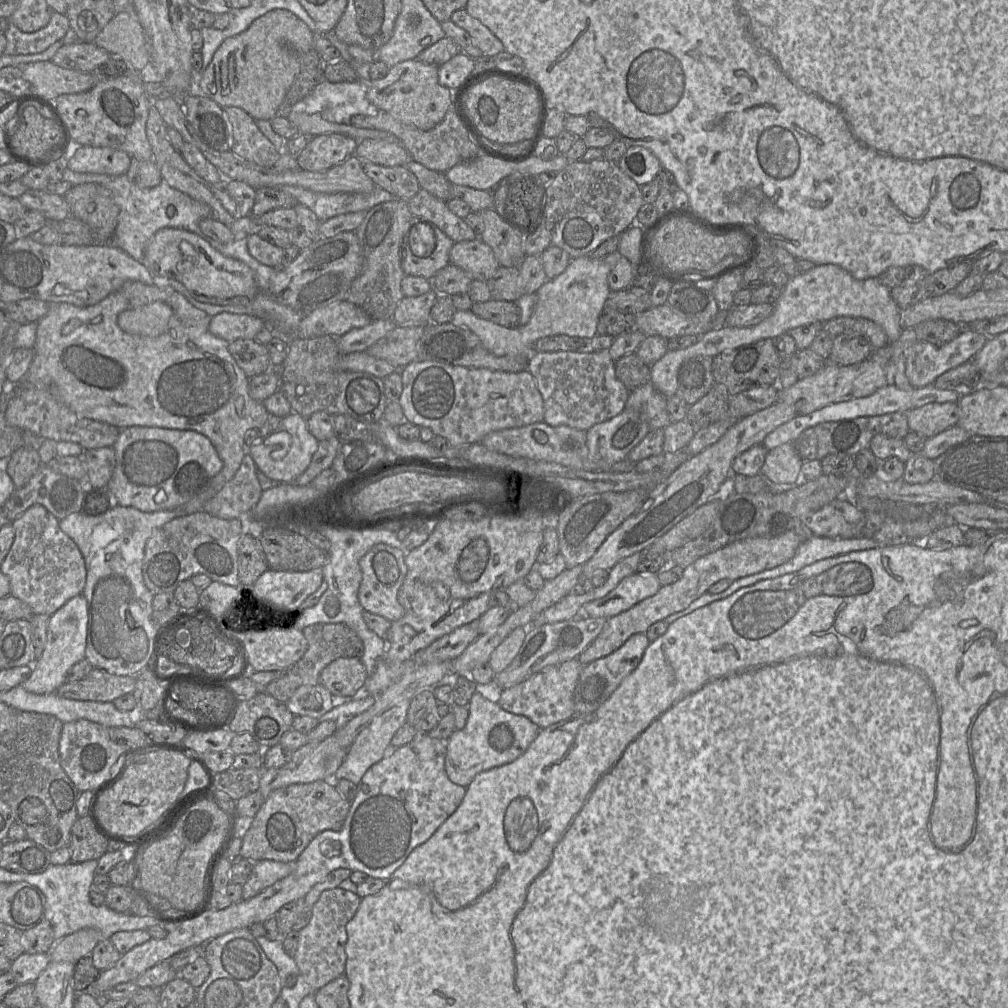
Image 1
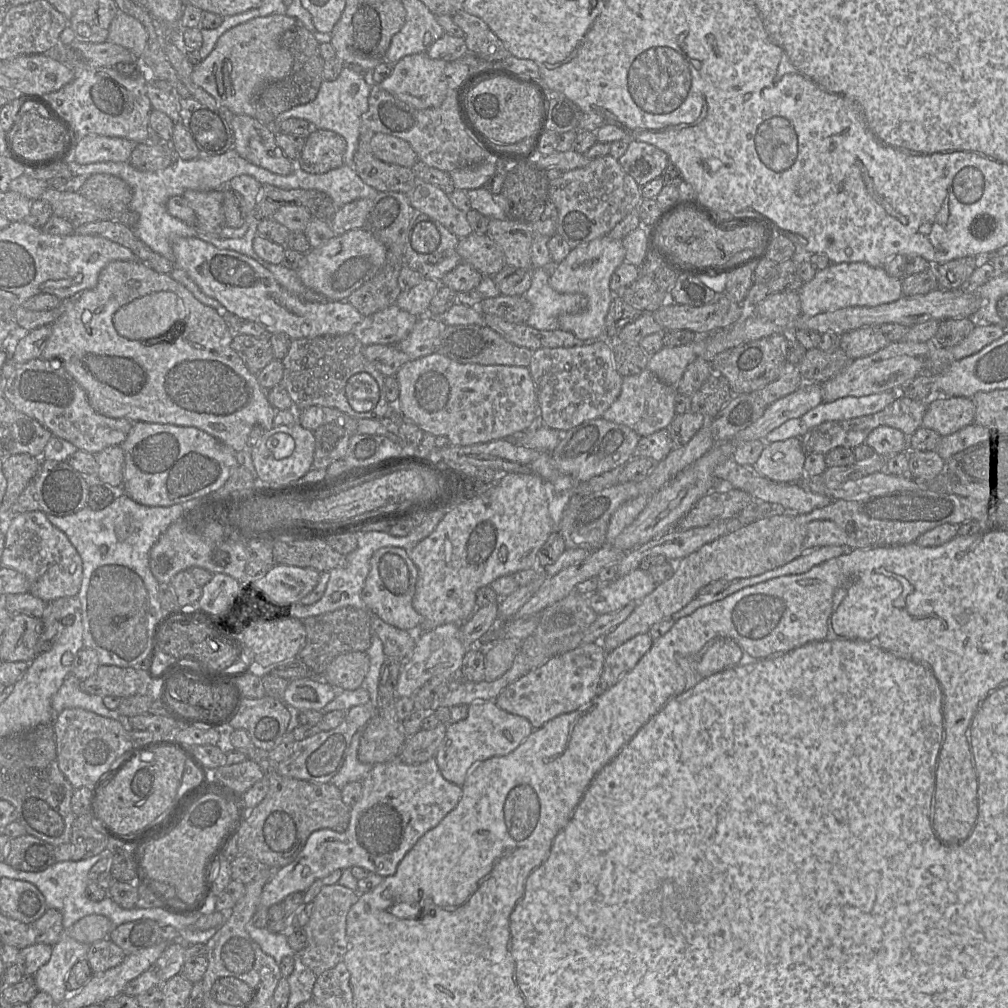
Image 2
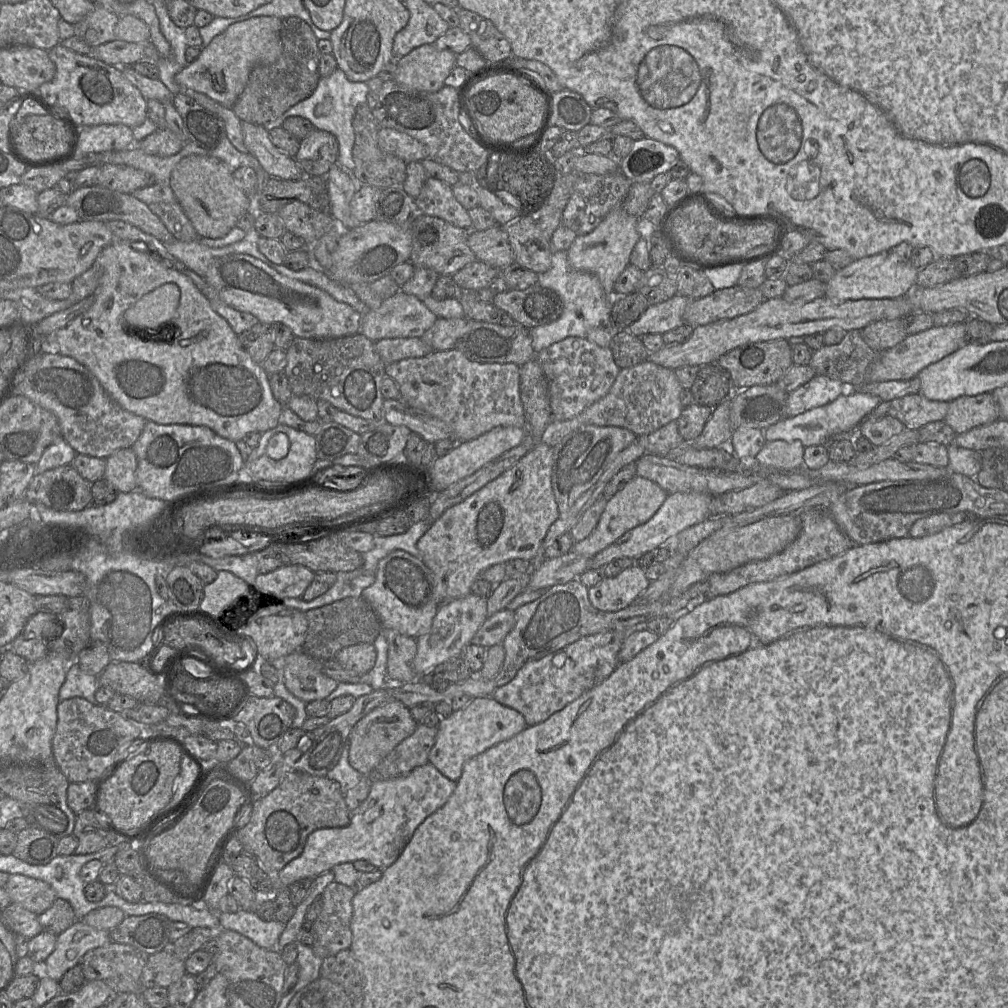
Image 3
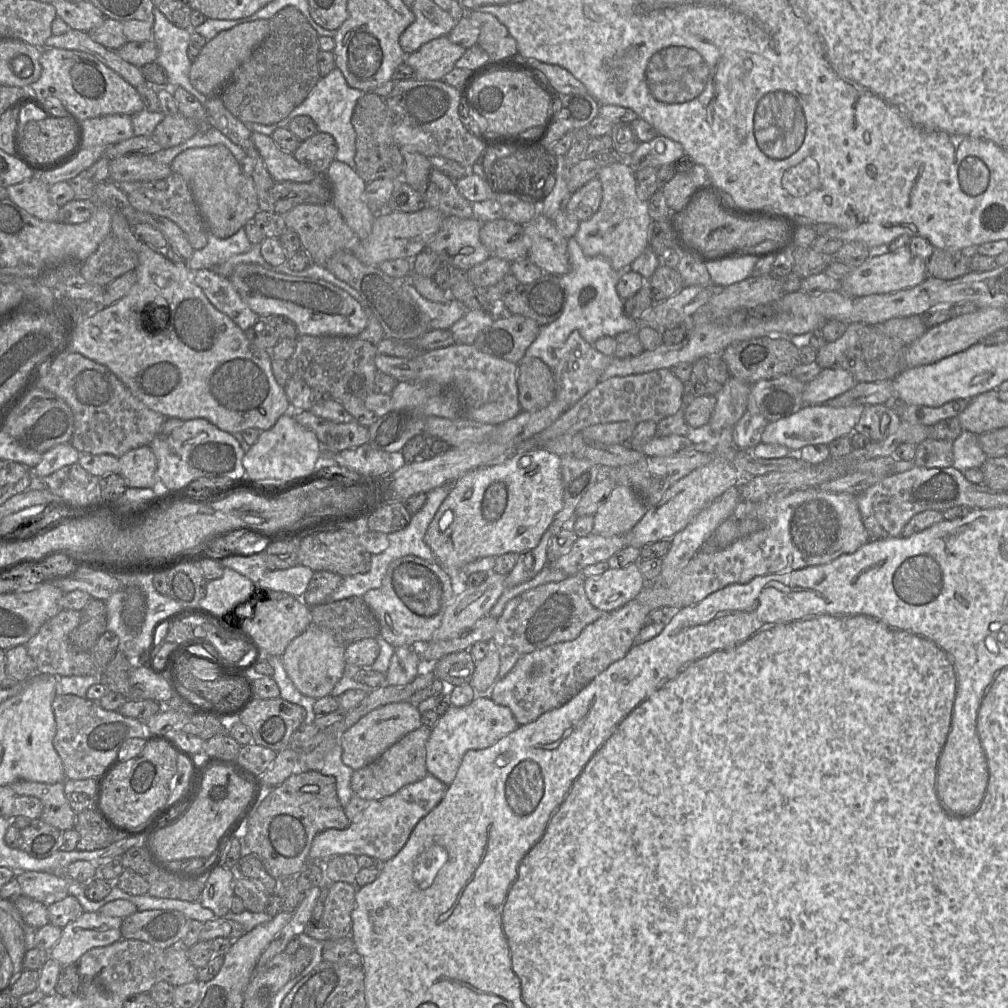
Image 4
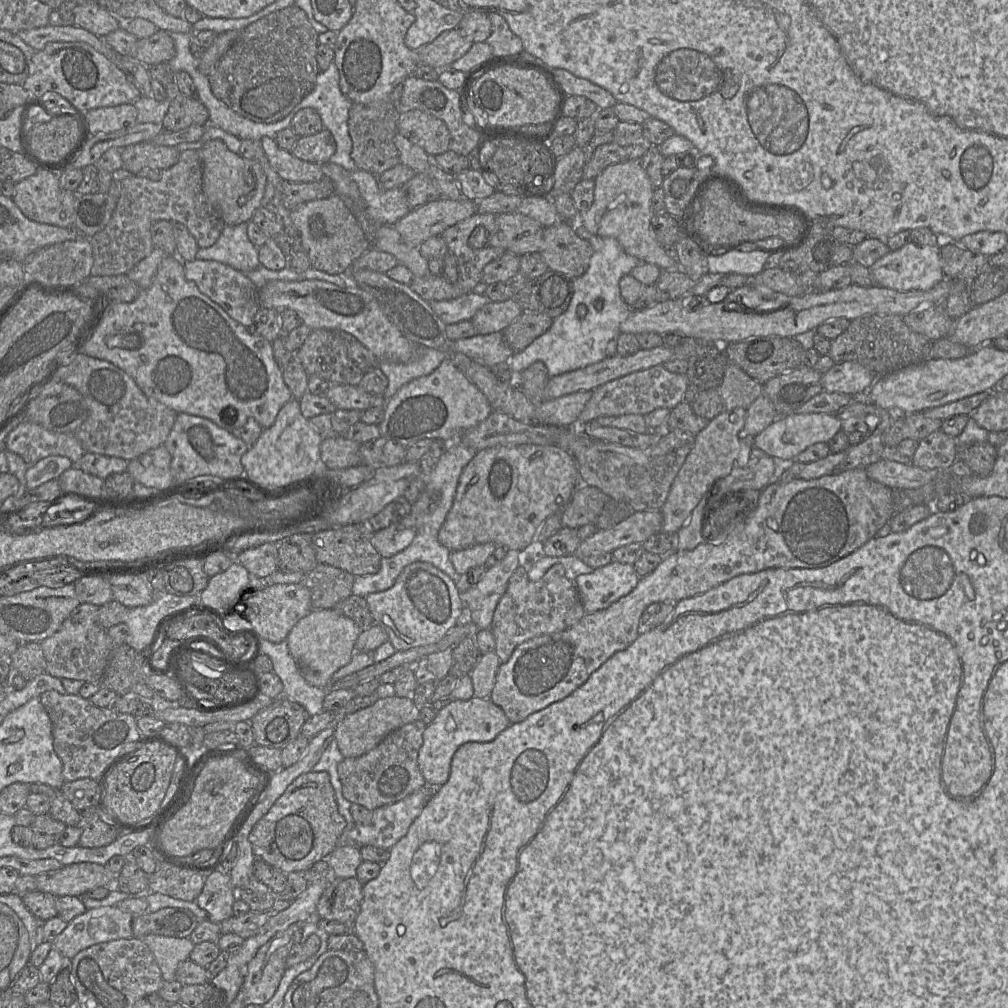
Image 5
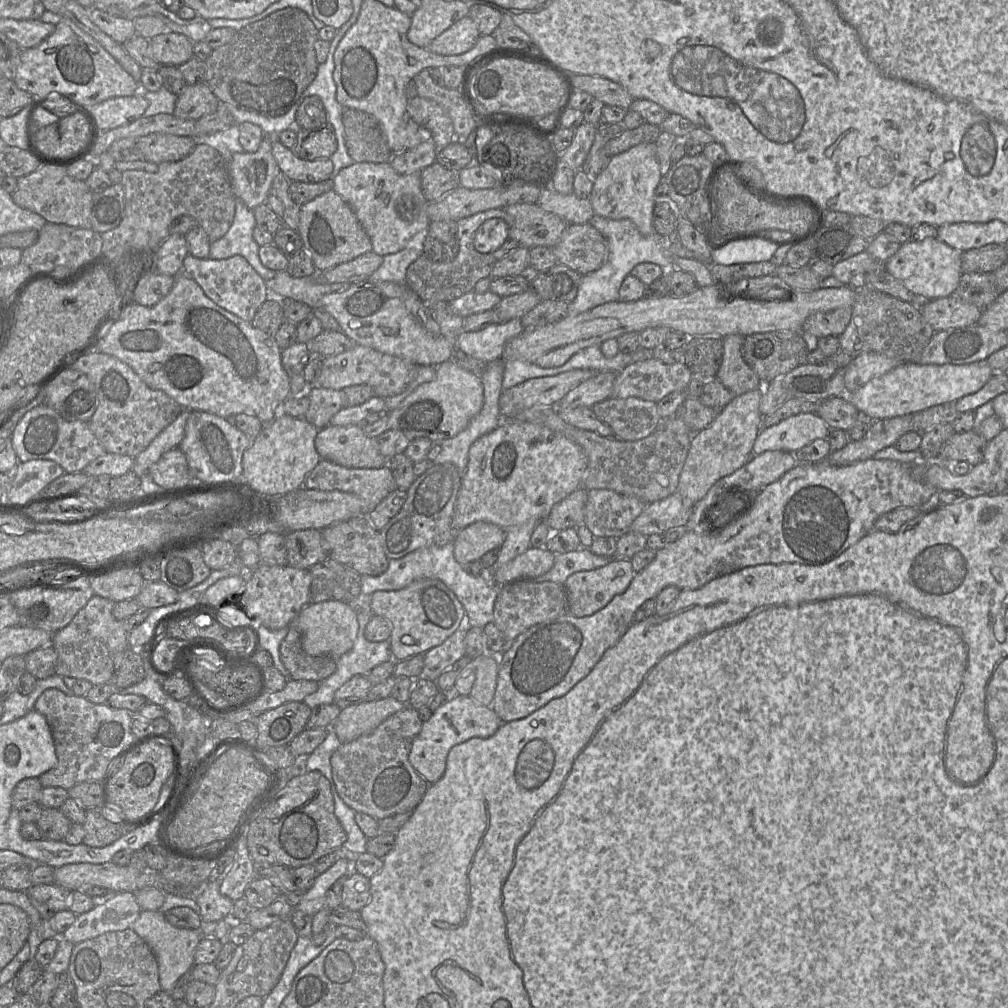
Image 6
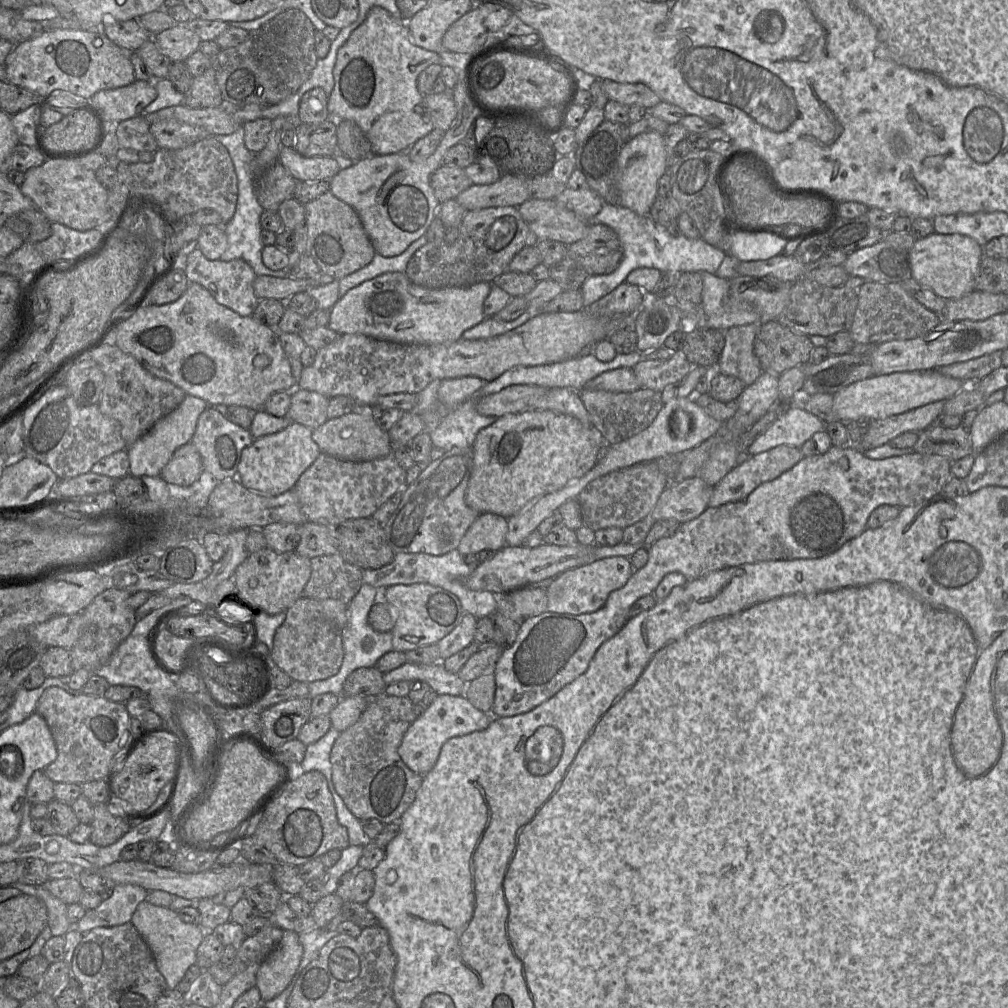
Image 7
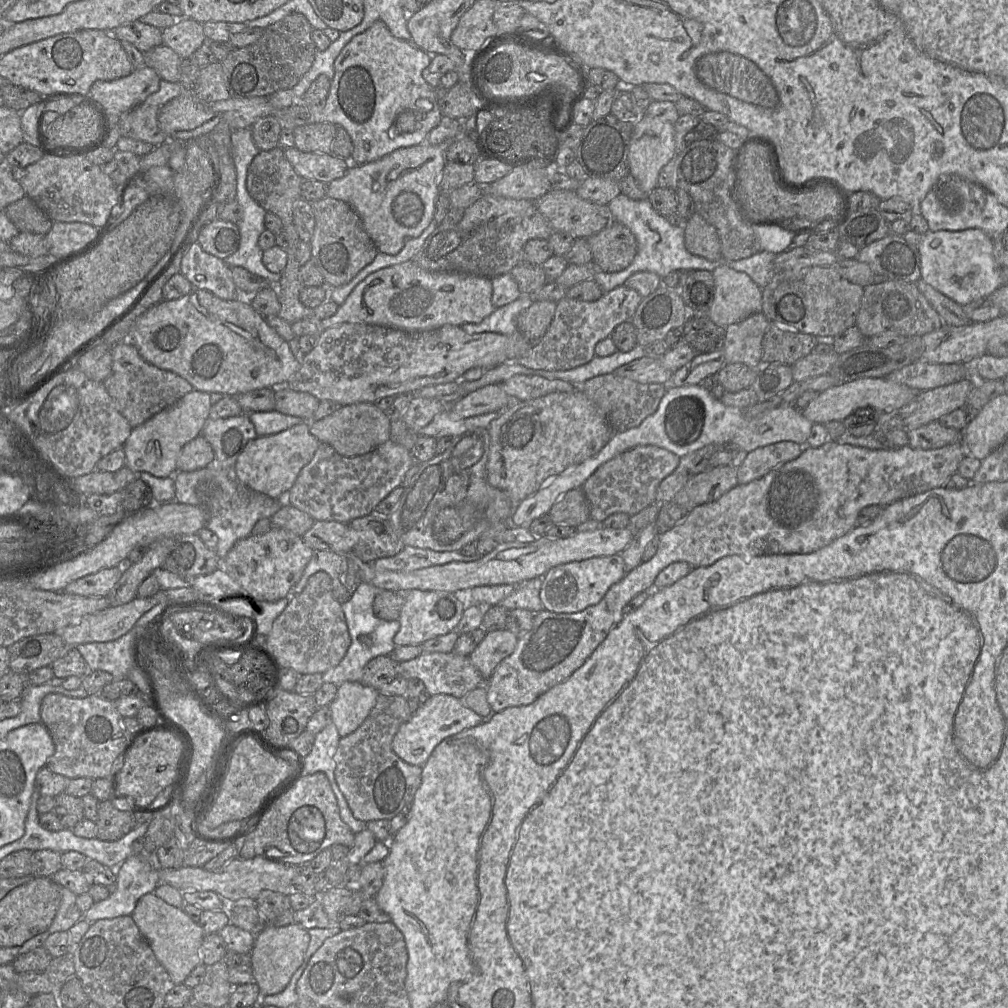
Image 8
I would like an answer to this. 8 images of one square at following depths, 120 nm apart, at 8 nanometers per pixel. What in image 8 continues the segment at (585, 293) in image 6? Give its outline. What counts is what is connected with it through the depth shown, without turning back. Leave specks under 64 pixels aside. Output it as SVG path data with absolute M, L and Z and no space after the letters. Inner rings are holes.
M619 194L607 206L614 220L628 227L634 234L638 251L633 262L620 272L606 273L596 269L593 280L599 284L604 294L624 285L626 279L637 272L653 272L663 278L675 270L707 270L713 272L715 268L723 264L723 259L710 261L688 252L684 244L684 228L671 225L667 217L659 214L648 199L634 200L624 194Z

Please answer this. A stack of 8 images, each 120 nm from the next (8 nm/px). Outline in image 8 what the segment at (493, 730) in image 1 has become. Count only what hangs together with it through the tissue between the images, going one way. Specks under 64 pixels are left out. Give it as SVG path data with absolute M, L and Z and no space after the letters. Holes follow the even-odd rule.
M446 694L432 695L408 721L401 724L393 738L392 749L403 761L422 767L442 740L482 722L482 717L465 706L463 700Z

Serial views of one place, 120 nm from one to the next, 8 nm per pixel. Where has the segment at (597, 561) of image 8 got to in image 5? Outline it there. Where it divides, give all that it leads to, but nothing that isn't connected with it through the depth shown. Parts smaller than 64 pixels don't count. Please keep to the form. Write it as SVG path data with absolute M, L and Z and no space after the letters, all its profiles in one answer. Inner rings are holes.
M613 561L592 573L579 575L575 584L585 611L595 613L628 595L640 578L633 565Z

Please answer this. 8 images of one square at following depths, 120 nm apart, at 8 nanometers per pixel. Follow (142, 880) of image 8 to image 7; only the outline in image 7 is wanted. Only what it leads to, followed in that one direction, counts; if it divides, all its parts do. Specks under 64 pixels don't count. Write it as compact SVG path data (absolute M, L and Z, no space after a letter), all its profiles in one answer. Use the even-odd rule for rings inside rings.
M116 884L112 895L85 915L73 928L84 934L97 927L112 927L131 921L137 906L146 900L148 891L133 884Z

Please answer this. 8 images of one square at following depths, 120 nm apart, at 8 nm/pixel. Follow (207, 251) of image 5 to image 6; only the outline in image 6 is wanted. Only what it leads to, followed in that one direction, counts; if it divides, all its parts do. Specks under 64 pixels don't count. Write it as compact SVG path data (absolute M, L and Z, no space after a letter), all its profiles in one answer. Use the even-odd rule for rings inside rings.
M235 197L235 213L233 222L227 233L211 243L209 259L222 260L236 255L242 256L265 281L276 276L276 271L261 264L258 251L260 246L253 239L256 227L254 212L244 202Z

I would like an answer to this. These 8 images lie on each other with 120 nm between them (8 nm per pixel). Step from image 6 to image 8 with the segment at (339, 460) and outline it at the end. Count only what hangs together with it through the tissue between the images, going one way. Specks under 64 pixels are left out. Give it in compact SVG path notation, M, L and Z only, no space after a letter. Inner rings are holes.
M374 403L341 406L334 413L317 421L310 421L310 433L320 443L328 444L345 457L364 455L390 439L390 420Z

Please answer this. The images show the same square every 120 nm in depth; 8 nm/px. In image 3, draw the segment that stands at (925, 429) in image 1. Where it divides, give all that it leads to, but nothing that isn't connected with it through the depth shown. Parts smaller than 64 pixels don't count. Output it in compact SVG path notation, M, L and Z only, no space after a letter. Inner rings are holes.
M991 393L963 396L949 402L944 422L957 435L990 424L1000 418L998 405Z

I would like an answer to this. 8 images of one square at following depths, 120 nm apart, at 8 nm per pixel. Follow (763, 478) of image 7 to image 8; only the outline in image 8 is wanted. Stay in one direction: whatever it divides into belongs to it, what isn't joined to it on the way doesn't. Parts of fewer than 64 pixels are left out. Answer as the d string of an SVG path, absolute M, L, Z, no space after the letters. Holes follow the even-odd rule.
M782 441L756 448L748 452L743 463L737 468L738 484L747 484L796 459L804 446L791 441Z

